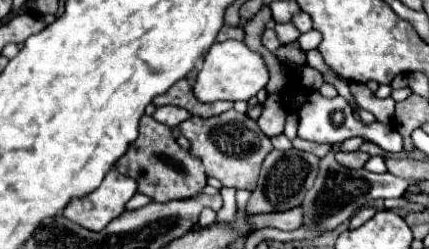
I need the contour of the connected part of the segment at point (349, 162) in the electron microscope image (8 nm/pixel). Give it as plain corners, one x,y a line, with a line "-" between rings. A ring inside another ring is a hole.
335,152
335,160
345,168
363,168
369,156
365,152

